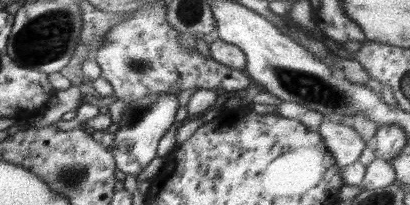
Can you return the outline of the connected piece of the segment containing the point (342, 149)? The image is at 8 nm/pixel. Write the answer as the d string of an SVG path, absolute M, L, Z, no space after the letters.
M324 118L318 132L337 167L347 166L361 157L365 142L349 123Z

